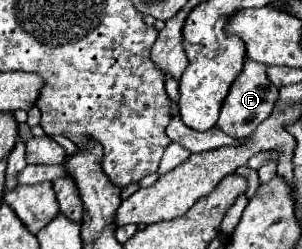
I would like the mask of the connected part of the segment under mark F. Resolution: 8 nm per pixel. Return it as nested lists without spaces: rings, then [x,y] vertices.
[[[246,59],[242,75],[238,75],[238,79],[232,83],[230,93],[228,93],[224,105],[222,105],[220,119],[218,119],[216,127],[220,131],[226,131],[226,135],[236,137],[236,139],[248,137],[254,131],[254,127],[258,123],[262,123],[270,115],[270,111],[274,109],[276,101],[278,101],[278,87],[274,87],[270,83],[270,79],[266,75],[266,65],[256,63],[252,59]]]

